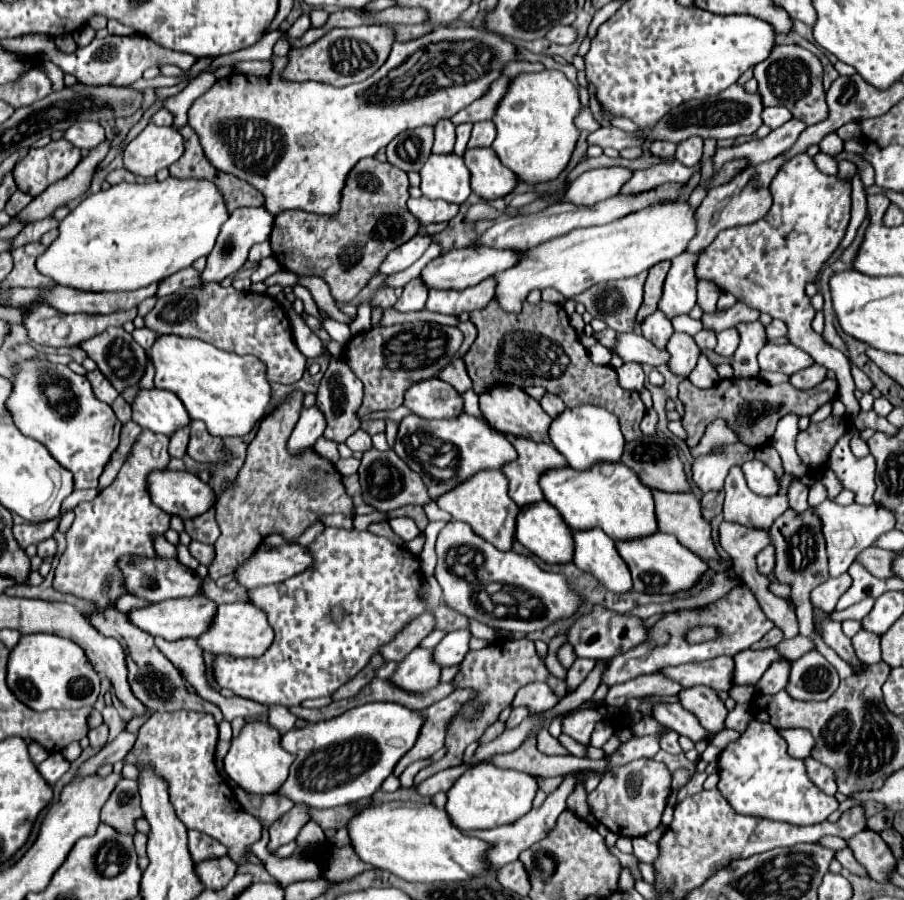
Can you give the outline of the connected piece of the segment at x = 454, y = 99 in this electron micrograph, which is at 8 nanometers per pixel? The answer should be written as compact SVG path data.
M437 27L429 35L407 43L395 43L387 61L369 79L347 87L333 87L319 81L287 81L281 79L283 69L289 65L289 55L273 55L273 69L265 77L233 73L219 79L207 93L193 101L189 109L189 127L199 135L199 143L207 161L225 173L235 175L261 189L265 207L277 215L285 209L303 209L319 215L337 211L341 187L351 167L363 159L373 157L395 135L405 129L433 125L437 119L451 117L459 109L479 99L489 83L499 77L501 69L517 59L515 45L503 41L493 33L473 27Z

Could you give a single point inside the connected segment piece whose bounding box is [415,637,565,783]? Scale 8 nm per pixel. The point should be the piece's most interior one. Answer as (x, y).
(496, 673)

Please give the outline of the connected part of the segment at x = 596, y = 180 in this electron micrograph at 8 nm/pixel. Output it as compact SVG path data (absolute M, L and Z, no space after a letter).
M603 167L591 169L579 175L561 201L573 205L595 205L603 199L615 197L623 187L625 179L629 179L631 171L625 167Z

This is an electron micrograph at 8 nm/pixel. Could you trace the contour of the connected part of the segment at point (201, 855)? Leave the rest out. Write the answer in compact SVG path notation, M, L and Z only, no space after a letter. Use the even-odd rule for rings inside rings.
M189 829L187 835L189 835L189 853L191 853L191 857L193 857L195 863L205 861L205 859L225 857L229 853L229 849L223 843L211 839L209 835L205 835L201 831Z

